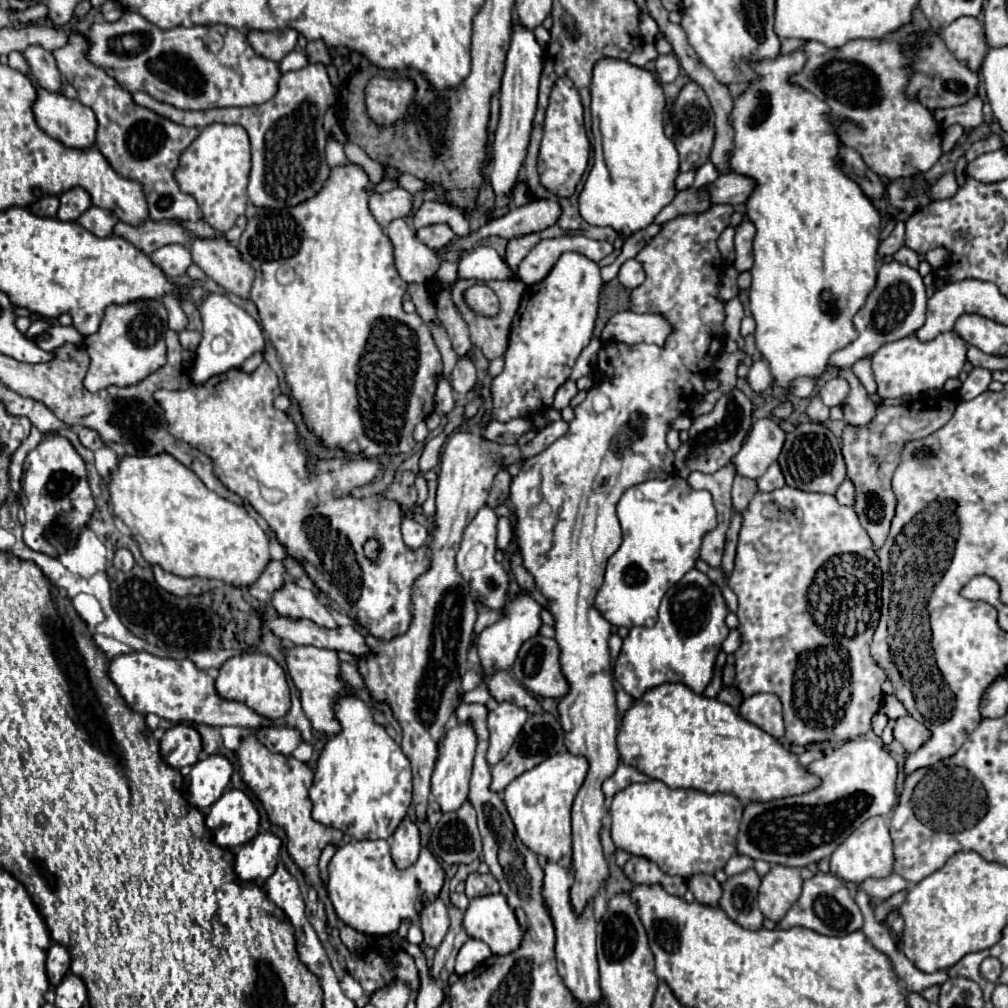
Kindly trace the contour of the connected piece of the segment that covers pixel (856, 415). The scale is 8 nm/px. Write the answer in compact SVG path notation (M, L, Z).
M840 370L840 376L850 382L850 394L842 404L844 422L850 424L850 426L866 426L874 418L876 406L868 400L866 388L852 374L852 370Z

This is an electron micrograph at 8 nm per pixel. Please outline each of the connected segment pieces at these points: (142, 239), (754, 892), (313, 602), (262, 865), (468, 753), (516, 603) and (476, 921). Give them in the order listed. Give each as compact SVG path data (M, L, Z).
M204 220L200 222L184 222L184 224L166 224L166 222L144 222L142 226L128 226L118 222L112 230L114 236L120 236L134 244L144 254L150 254L166 244L182 244L186 246L192 238L210 238L220 236L216 234Z
M746 870L734 876L728 876L728 880L722 884L722 898L718 906L740 926L748 930L762 928L762 912L758 910L758 888L760 888L760 876L756 870Z
M286 580L284 586L272 594L270 604L276 608L276 612L282 612L282 616L308 618L324 628L334 628L336 624L330 608L322 604L310 588L302 588L294 580Z
M270 832L256 834L254 840L240 846L240 850L234 854L236 876L242 882L270 878L278 864L280 846L282 846L282 842L278 836L274 836Z
M460 724L450 728L444 740L440 742L440 758L432 774L432 794L440 804L442 812L456 812L468 800L468 782L472 772L474 750L476 750L476 734L470 724Z
M522 592L516 600L510 602L508 610L504 612L504 618L498 620L496 624L484 628L482 634L478 636L476 650L478 650L478 658L480 658L480 666L482 666L482 676L492 676L498 670L510 670L512 664L514 664L514 660L516 660L518 648L530 636L536 636L538 630L540 630L540 626L542 626L540 604L536 600L532 600L530 594Z
M502 894L472 898L462 924L464 932L486 942L492 954L510 954L522 942L522 928Z

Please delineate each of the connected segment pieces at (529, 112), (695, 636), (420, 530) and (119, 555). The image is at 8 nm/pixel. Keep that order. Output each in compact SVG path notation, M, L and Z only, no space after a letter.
M522 24L512 26L512 40L506 56L506 70L500 90L500 122L496 128L496 138L492 146L494 166L490 174L490 184L496 198L510 198L514 186L520 182L520 168L526 158L526 148L532 130L532 118L538 100L538 82L542 74L542 48L534 38L534 32Z
M690 570L672 586L670 594L662 598L656 624L652 628L632 628L624 638L614 666L614 678L632 698L638 698L648 688L664 682L682 682L702 694L712 680L714 660L722 648L720 644L730 632L724 624L726 614L728 608L718 586L714 586L706 574Z
M404 518L402 520L402 536L404 536L404 544L410 550L416 550L426 542L428 530L422 524L418 524L418 522L410 520L410 518Z
M118 550L112 564L114 564L114 568L118 568L122 572L130 572L132 566L134 566L134 558L132 558L130 550Z

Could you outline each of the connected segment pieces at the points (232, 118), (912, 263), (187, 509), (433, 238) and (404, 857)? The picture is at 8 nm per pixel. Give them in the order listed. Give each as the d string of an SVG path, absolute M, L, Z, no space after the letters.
M306 64L300 70L292 70L280 76L278 82L278 92L274 98L260 106L248 106L248 108L216 108L216 110L206 110L206 112L182 112L178 108L170 108L170 104L162 104L154 100L146 92L134 92L132 98L138 106L148 108L156 112L158 116L164 116L176 124L182 126L194 126L194 128L204 128L214 122L224 122L224 124L240 124L252 144L252 172L250 172L250 182L248 182L248 198L254 206L262 208L290 208L298 206L310 198L314 198L322 186L326 184L330 176L330 166L326 164L326 132L324 132L324 114L330 106L336 104L338 88L330 82L326 66L324 64Z
M902 246L894 256L892 256L896 262L900 262L900 264L906 264L906 266L910 266L910 268L918 268L918 264L920 264L920 258L918 258L918 254L914 252L914 250L910 250L910 248L906 248L906 246Z
M162 452L156 456L122 456L114 472L106 480L108 504L136 538L142 556L148 564L158 564L176 576L218 578L232 586L250 586L258 580L262 568L270 560L270 540L260 522L240 504L234 504L216 492L208 490L204 482L174 456Z
M432 224L416 230L416 238L432 250L440 250L454 238L454 232L446 224Z
M404 818L398 824L396 832L390 838L390 852L392 852L392 860L394 860L398 870L404 870L418 860L420 832L418 832L418 826L412 820Z

